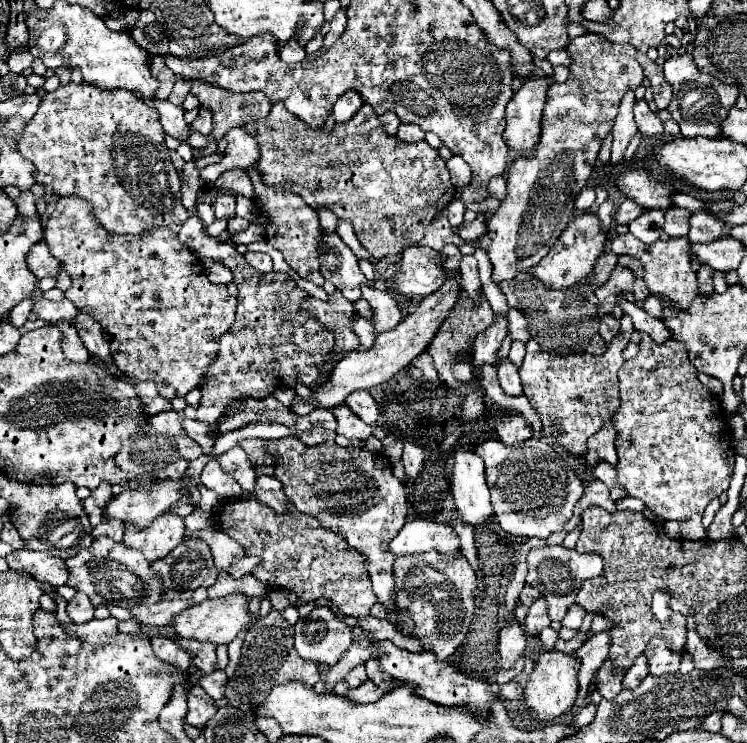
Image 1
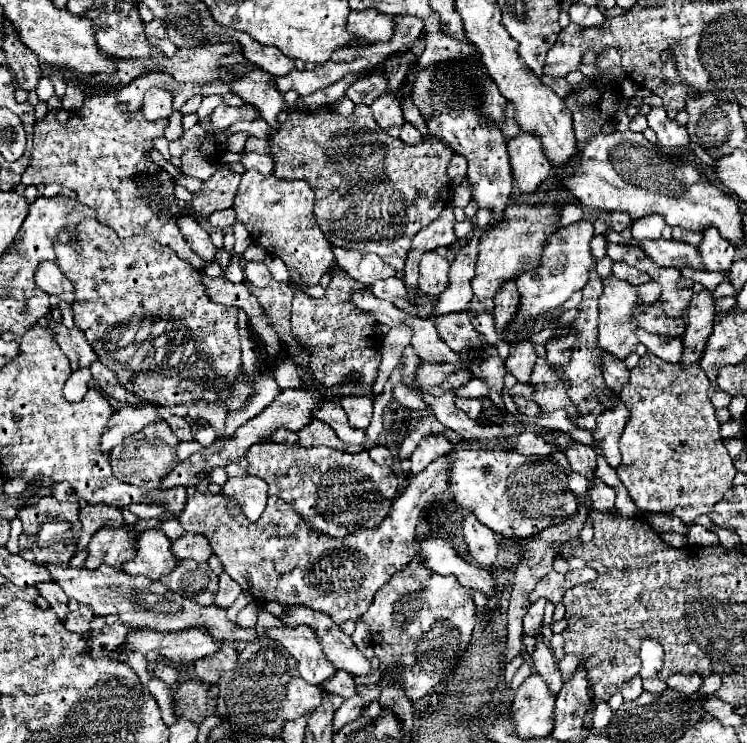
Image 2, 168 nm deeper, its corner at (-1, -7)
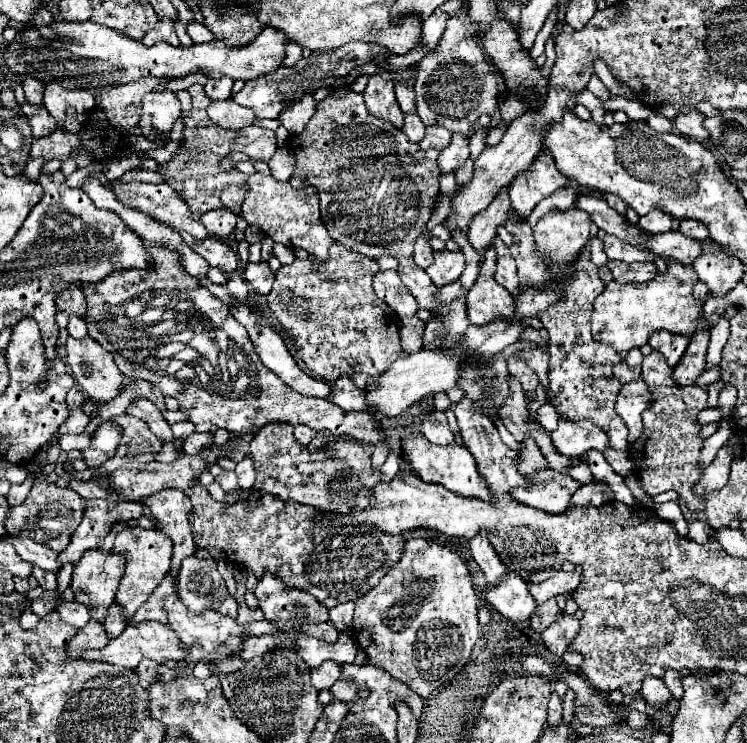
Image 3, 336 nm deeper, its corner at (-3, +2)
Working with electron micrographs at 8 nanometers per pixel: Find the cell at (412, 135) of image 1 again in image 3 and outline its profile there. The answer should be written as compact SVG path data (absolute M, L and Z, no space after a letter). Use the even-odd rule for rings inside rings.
M405 114L405 124L401 128L411 142L419 142L425 136L425 126L417 114Z

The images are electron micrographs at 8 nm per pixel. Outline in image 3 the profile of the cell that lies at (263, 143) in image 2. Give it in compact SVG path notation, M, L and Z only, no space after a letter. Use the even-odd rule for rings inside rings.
M199 84L189 86L189 94L193 98L193 108L191 108L189 116L182 117L184 124L183 144L179 146L179 152L173 156L173 160L163 164L159 172L165 176L165 182L175 192L179 192L179 196L187 202L195 220L199 220L207 210L213 210L213 208L229 208L235 214L239 214L247 176L237 170L229 170L229 172L223 170L221 160L231 156L233 152L243 152L243 154L251 156L251 160L261 158L263 162L267 162L267 158L271 158L271 154L275 154L275 150L277 150L275 132L255 125L241 130L219 128L207 118L205 110L211 100L207 98L203 86L199 86Z

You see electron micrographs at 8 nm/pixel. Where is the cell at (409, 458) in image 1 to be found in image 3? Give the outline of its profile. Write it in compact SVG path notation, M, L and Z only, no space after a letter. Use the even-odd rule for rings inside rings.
M435 410L431 412L425 422L421 424L421 434L433 442L433 444L451 444L453 442L453 432L449 430L449 424L447 424L447 418L443 412Z

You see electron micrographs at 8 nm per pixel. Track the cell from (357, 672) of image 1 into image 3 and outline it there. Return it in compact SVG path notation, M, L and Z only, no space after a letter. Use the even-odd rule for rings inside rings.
M327 660L323 662L319 668L311 670L311 684L317 688L317 690L329 690L341 676L341 664L333 662L333 660Z

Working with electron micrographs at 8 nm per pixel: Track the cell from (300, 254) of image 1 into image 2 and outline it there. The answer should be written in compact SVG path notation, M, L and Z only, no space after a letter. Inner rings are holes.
M255 169L243 173L233 209L237 221L245 225L253 241L263 245L269 255L281 257L287 267L295 267L301 273L305 285L317 285L323 273L335 265L331 243L321 233L313 217L313 191L305 181L283 181L283 179L261 179L257 177L275 177L263 175Z

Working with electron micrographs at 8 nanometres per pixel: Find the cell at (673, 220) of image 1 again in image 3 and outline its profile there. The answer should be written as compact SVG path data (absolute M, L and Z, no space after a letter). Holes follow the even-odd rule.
M681 222L679 224L679 232L689 236L689 238L695 238L699 242L703 242L705 238L709 238L707 234L707 226L703 226L703 222Z

